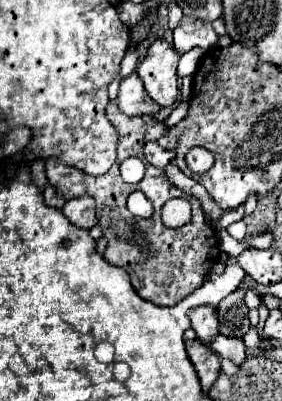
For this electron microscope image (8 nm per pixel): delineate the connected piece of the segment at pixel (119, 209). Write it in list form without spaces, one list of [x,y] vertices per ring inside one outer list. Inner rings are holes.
[[[110,101],[106,107],[106,115],[112,121],[112,125],[118,125],[120,133],[120,145],[118,145],[118,161],[112,165],[112,169],[104,175],[88,175],[84,171],[78,171],[74,167],[68,167],[66,163],[60,163],[58,159],[46,159],[46,173],[48,181],[62,193],[66,199],[80,197],[80,195],[92,195],[96,199],[96,215],[98,215],[98,225],[104,231],[104,237],[108,239],[108,249],[104,253],[104,259],[110,265],[122,267],[128,271],[132,285],[136,293],[142,299],[148,299],[156,305],[176,305],[180,303],[186,295],[196,291],[206,275],[212,271],[212,265],[218,261],[220,249],[218,249],[218,239],[216,231],[206,223],[204,211],[200,207],[200,201],[190,197],[192,205],[192,223],[182,225],[178,229],[170,229],[162,223],[160,211],[164,203],[172,197],[184,197],[178,187],[174,187],[164,169],[156,169],[152,165],[146,165],[146,177],[138,185],[130,185],[122,181],[120,177],[120,161],[126,157],[138,155],[144,159],[144,135],[146,135],[146,123],[142,117],[128,117],[120,113],[118,101]],[[132,191],[142,191],[148,197],[154,197],[154,217],[152,219],[140,219],[134,217],[126,209],[126,199]]]

